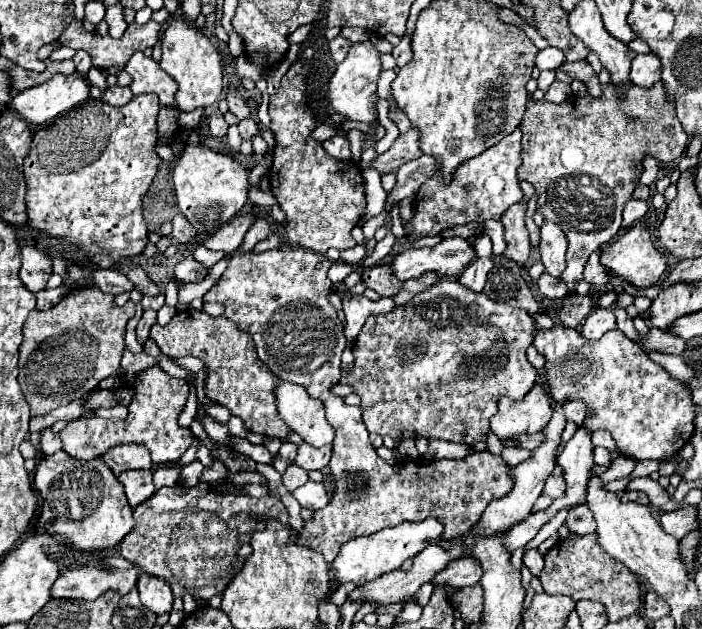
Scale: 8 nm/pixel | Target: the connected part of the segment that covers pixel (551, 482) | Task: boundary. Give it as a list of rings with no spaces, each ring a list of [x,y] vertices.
[[[555,466],[555,470],[551,472],[551,476],[545,482],[543,494],[549,498],[561,498],[565,496],[565,478],[561,474],[561,466]]]

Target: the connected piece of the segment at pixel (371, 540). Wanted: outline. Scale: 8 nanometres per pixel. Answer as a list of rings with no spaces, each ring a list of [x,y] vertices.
[[[427,518],[425,522],[419,522],[419,524],[407,524],[405,522],[401,526],[381,530],[381,532],[375,532],[371,536],[353,538],[345,546],[341,546],[341,550],[335,558],[335,562],[331,564],[331,568],[335,568],[339,584],[353,582],[353,584],[361,586],[361,582],[371,582],[371,580],[379,578],[381,574],[399,570],[405,560],[413,560],[429,544],[439,544],[445,550],[449,548],[449,542],[443,540],[443,524],[437,518]]]

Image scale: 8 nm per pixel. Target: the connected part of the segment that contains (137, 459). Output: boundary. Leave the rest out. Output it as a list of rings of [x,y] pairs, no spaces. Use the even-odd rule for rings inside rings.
[[[133,444],[113,446],[101,458],[113,470],[115,476],[119,476],[125,470],[149,470],[153,466],[149,450],[145,450],[145,446],[133,446]]]

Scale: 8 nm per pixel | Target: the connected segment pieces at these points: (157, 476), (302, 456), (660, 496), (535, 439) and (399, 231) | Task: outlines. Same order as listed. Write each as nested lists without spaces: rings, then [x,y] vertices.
[[[159,468],[153,472],[153,482],[155,488],[163,488],[163,486],[175,486],[179,478],[179,468]]]
[[[303,442],[301,448],[297,450],[297,456],[295,456],[293,464],[311,472],[311,470],[323,470],[329,464],[329,458],[331,458],[331,446],[313,448],[307,442]]]
[[[649,476],[631,480],[625,490],[629,490],[629,492],[631,492],[631,490],[645,492],[645,494],[649,496],[649,502],[651,502],[653,506],[657,506],[659,510],[663,510],[663,512],[669,512],[669,510],[677,510],[677,508],[679,508],[679,504],[671,500],[671,496],[667,494],[667,490],[661,488],[661,486],[659,486],[655,480],[651,480]]]
[[[537,432],[537,434],[527,434],[527,436],[525,436],[525,442],[511,442],[511,440],[505,440],[503,444],[505,444],[505,446],[519,446],[519,448],[525,448],[525,450],[535,450],[541,442],[543,442],[543,434]]]
[[[398,203],[392,206],[390,216],[392,220],[391,231],[393,232],[396,238],[404,237],[405,231],[400,220]]]

